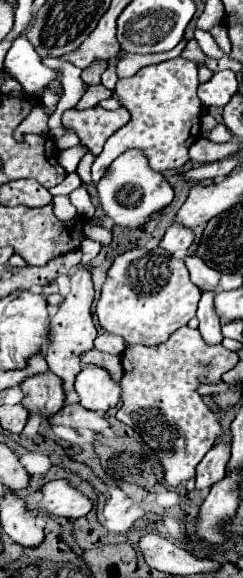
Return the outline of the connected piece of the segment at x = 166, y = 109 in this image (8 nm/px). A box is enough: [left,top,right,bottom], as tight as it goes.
[92,57,202,183]

